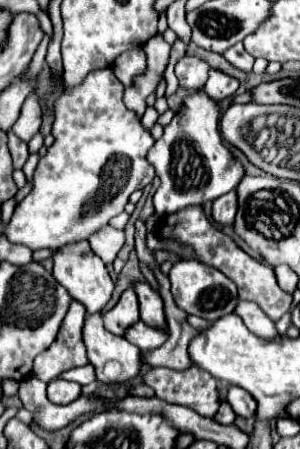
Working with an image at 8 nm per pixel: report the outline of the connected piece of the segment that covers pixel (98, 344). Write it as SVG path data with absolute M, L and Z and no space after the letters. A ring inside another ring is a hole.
M90 315L84 323L84 343L88 359L96 367L96 377L102 383L126 383L140 375L140 349L104 329L102 315Z

